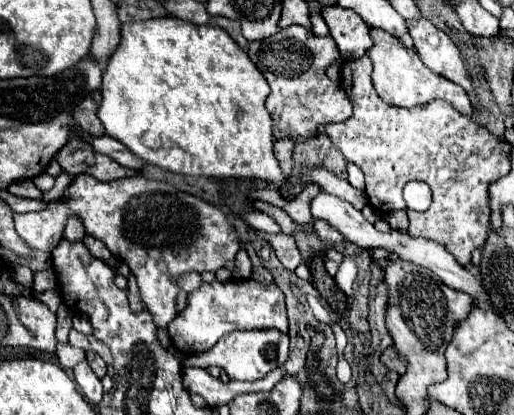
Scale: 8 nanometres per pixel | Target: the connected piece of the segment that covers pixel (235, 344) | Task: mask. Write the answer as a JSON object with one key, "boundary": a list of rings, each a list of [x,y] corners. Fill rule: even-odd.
{"boundary":[[[234,331],[224,335],[214,349],[206,351],[206,353],[198,353],[192,355],[184,361],[184,365],[196,365],[196,367],[208,367],[208,365],[218,365],[222,367],[230,379],[238,379],[238,381],[256,381],[262,379],[268,371],[282,367],[284,361],[288,359],[288,343],[290,337],[282,331]]]}

